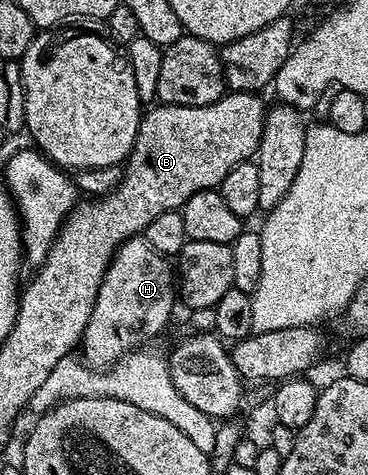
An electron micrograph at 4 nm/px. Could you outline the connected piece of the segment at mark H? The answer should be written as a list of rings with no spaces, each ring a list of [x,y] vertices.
[[[143,236],[131,238],[129,242],[123,242],[112,257],[108,265],[108,271],[104,282],[98,288],[98,296],[94,300],[94,312],[90,316],[90,322],[84,329],[82,339],[83,357],[87,365],[93,368],[107,368],[119,361],[129,351],[135,351],[147,338],[160,334],[168,326],[172,318],[172,309],[178,306],[178,286],[174,281],[174,270],[168,267],[169,259],[160,254]]]

